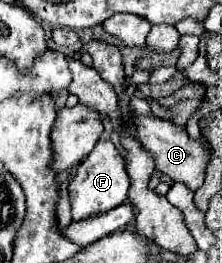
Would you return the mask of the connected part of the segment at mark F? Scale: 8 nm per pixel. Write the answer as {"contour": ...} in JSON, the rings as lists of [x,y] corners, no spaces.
{"contour":[[[98,141],[86,161],[80,165],[76,179],[70,183],[70,205],[72,205],[72,219],[80,221],[90,215],[114,209],[126,201],[126,193],[130,187],[130,177],[124,167],[124,157],[118,153],[112,141]]]}

